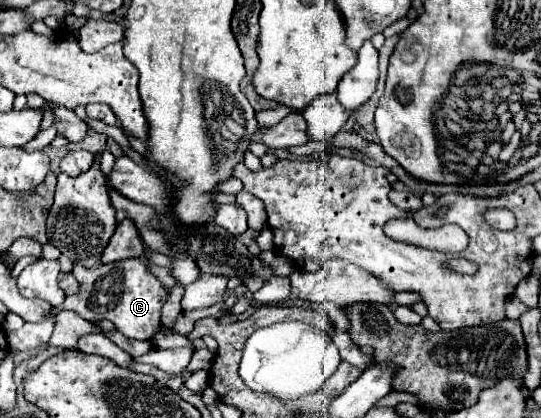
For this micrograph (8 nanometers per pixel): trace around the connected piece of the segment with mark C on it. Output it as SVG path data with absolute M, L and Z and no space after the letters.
M124 259L110 265L100 265L94 269L74 265L74 277L80 283L80 291L68 295L62 307L52 307L52 315L62 309L78 313L82 319L98 323L110 321L128 339L150 339L160 327L160 309L168 299L162 283L146 269L144 259Z

